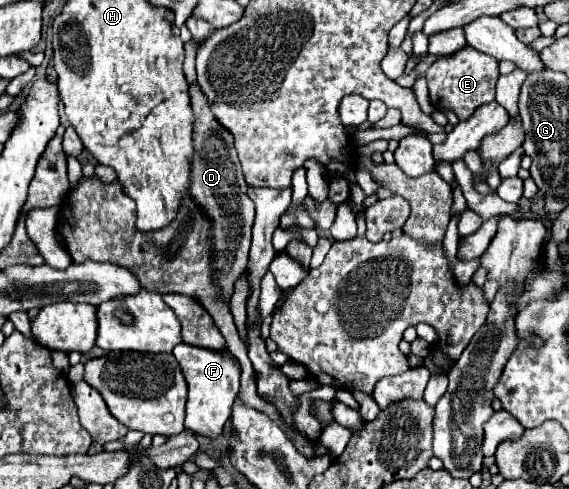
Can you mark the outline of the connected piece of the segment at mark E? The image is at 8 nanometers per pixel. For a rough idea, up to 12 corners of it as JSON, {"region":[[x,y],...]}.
{"region":[[465,46],[425,78],[433,108],[467,120],[495,100],[493,56]]}

